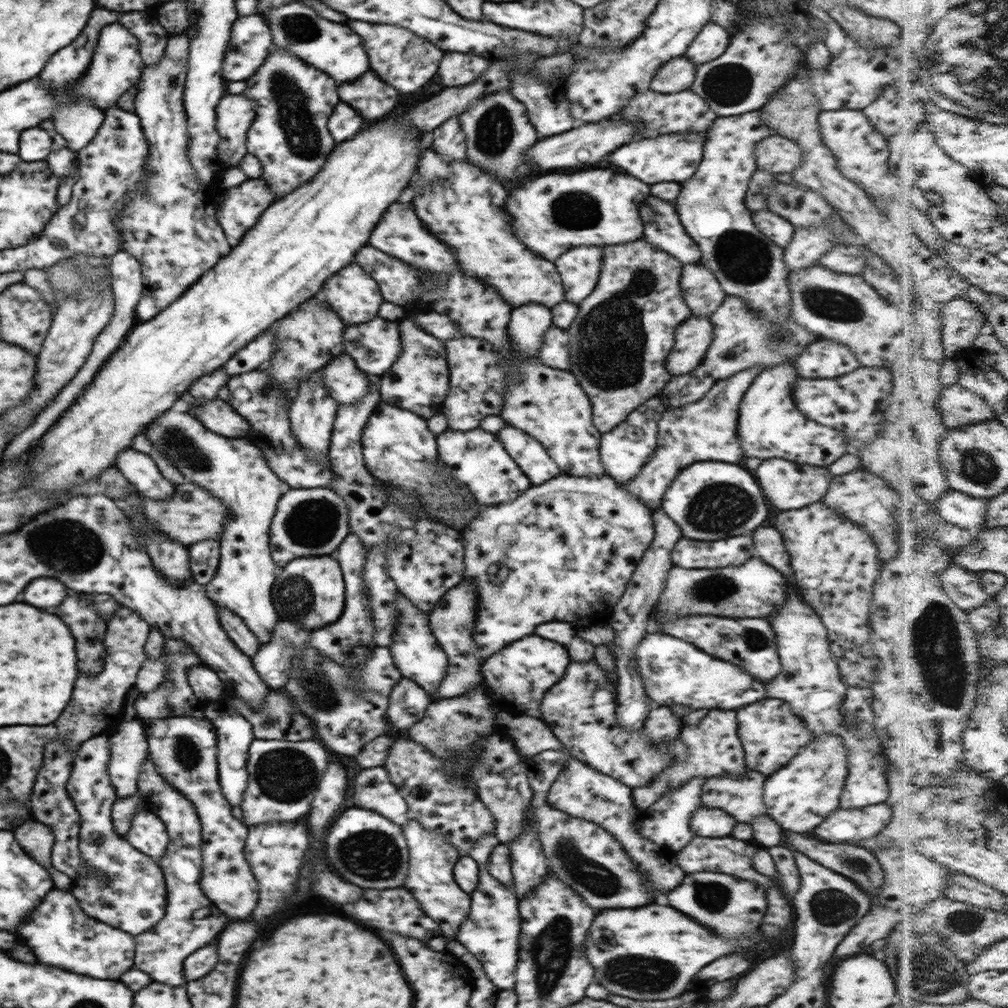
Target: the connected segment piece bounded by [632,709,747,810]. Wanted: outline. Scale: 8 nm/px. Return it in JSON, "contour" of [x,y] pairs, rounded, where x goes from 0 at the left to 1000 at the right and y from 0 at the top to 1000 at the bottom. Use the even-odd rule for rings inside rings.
{"contour":[[[704,703],[702,708],[691,717],[679,718],[674,728],[676,735],[682,740],[682,751],[661,762],[643,780],[629,782],[628,795],[631,802],[643,802],[655,794],[663,784],[681,778],[685,772],[706,772],[725,770],[732,772],[741,765],[739,746],[731,729],[731,705],[727,703]]]}

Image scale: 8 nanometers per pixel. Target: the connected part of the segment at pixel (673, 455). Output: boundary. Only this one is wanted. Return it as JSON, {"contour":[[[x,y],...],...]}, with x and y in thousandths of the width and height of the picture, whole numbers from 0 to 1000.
{"contour":[[[753,363],[735,367],[725,375],[707,381],[694,399],[683,401],[679,405],[661,407],[657,411],[657,417],[653,419],[653,438],[649,450],[633,471],[624,477],[614,479],[614,482],[649,506],[656,502],[659,489],[673,468],[679,466],[681,462],[696,456],[710,456],[722,460],[736,458],[740,450],[734,444],[734,437],[732,437],[732,405],[738,389],[744,385],[756,368],[757,365]]]}

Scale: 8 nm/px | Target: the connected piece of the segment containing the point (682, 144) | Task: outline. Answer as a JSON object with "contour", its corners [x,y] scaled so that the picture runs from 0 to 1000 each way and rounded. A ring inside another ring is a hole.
{"contour":[[[700,131],[690,133],[657,133],[649,139],[633,139],[627,143],[621,143],[605,153],[605,163],[635,177],[641,183],[651,183],[651,181],[679,181],[683,179],[692,163],[694,163],[694,153],[696,145],[700,139]]]}

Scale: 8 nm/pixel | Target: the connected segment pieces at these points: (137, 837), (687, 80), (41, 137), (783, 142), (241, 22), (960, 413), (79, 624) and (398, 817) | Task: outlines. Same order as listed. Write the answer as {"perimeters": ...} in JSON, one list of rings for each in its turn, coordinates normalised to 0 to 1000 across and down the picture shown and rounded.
{"perimeters":[[[[146,802],[131,811],[129,823],[123,830],[133,841],[154,853],[165,845],[168,834],[164,817]]],[[[681,56],[669,58],[653,69],[645,89],[663,94],[683,89],[689,80],[691,66]]],[[[39,125],[23,129],[19,137],[18,155],[22,160],[44,160],[54,149],[52,132]]],[[[766,134],[749,143],[750,165],[760,171],[782,172],[796,161],[797,149],[787,139]]],[[[237,15],[230,23],[225,43],[219,74],[225,81],[243,80],[263,63],[269,52],[269,28],[257,15]]],[[[951,380],[938,384],[933,406],[937,420],[942,426],[976,420],[990,414],[980,396],[968,391],[968,388],[956,386]]],[[[71,589],[48,607],[62,613],[75,633],[77,665],[87,671],[99,668],[104,658],[102,647],[106,619],[102,611],[95,607],[94,597],[87,591]]],[[[379,760],[359,764],[351,772],[349,780],[351,800],[373,805],[397,819],[407,812],[404,796]]]]}

